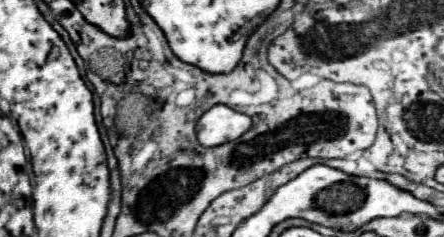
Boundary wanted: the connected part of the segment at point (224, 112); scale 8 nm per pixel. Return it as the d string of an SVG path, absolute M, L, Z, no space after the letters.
M217 104L199 118L197 138L201 146L213 148L213 146L221 146L225 142L237 140L241 134L245 134L245 130L249 130L249 126L251 126L249 116L225 104Z

